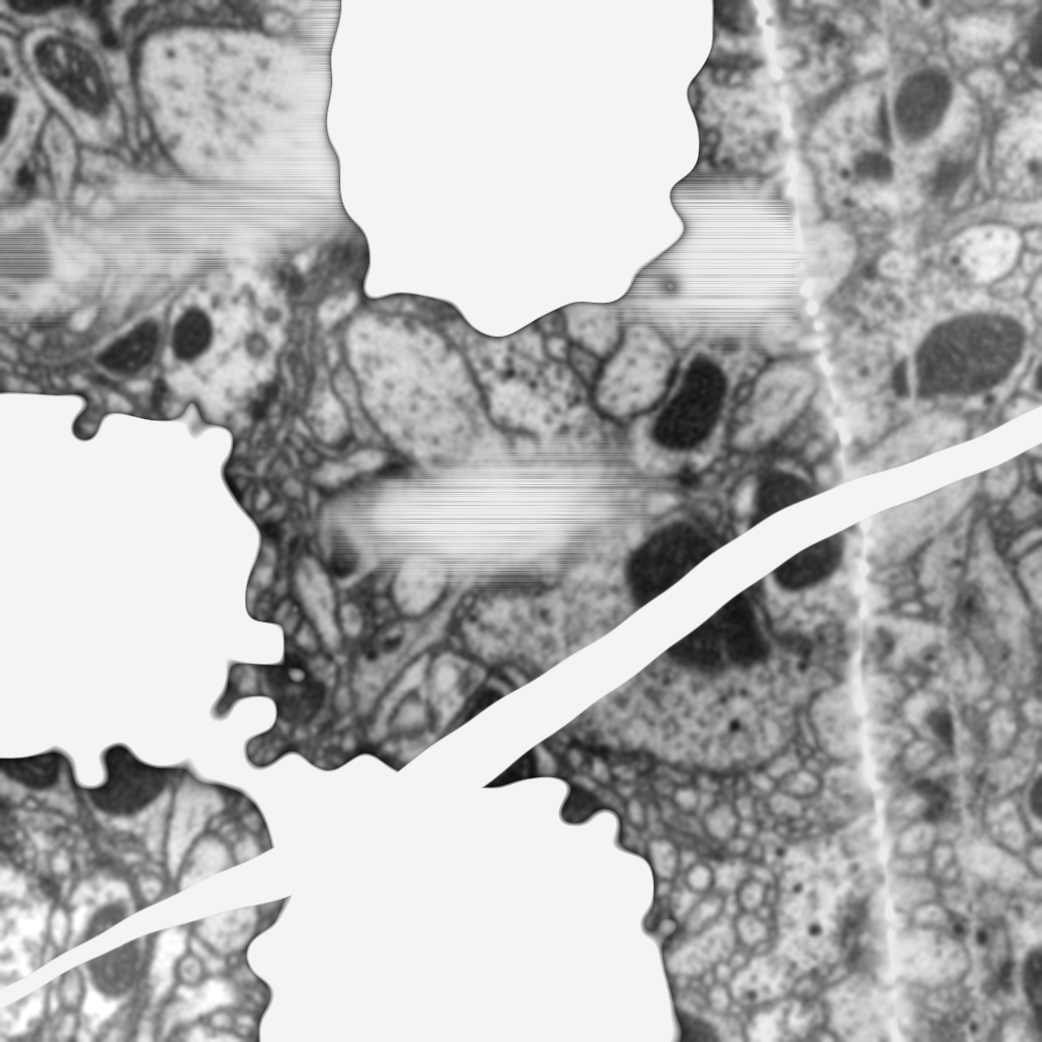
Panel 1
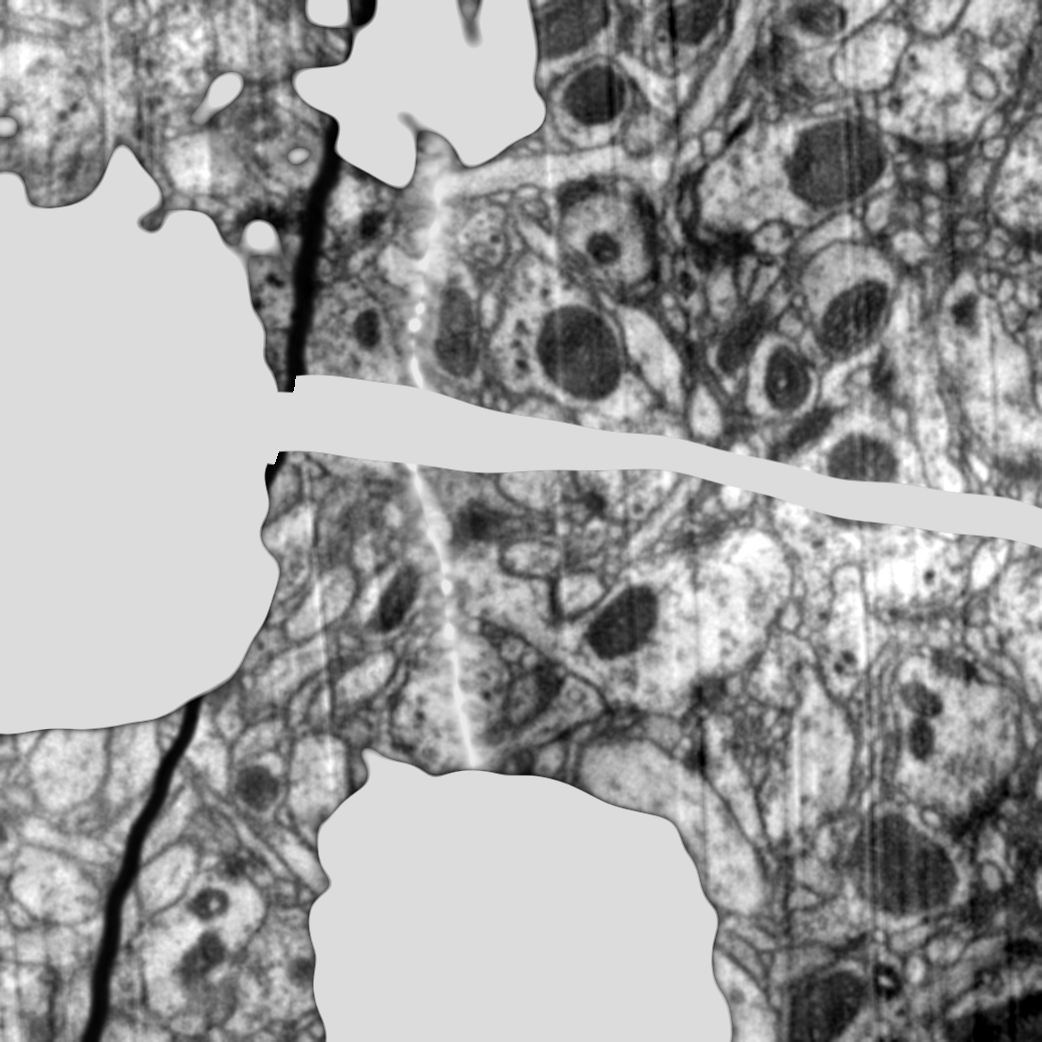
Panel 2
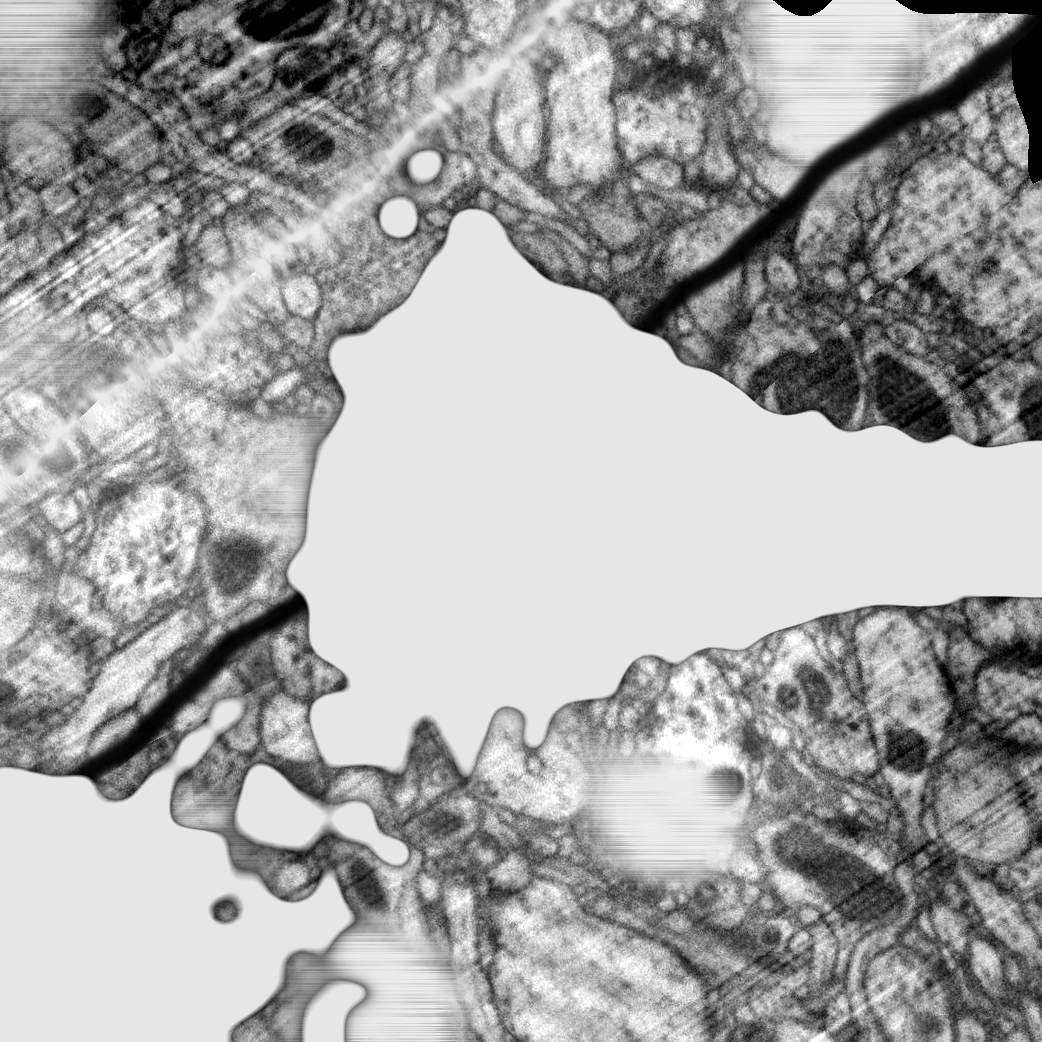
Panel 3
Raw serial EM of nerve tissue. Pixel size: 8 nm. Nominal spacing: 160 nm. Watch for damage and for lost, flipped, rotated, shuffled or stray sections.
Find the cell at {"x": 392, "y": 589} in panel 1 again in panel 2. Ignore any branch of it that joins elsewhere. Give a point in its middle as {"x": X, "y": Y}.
{"x": 579, "y": 590}

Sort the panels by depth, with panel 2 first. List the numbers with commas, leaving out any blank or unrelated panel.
2, 3, 1

